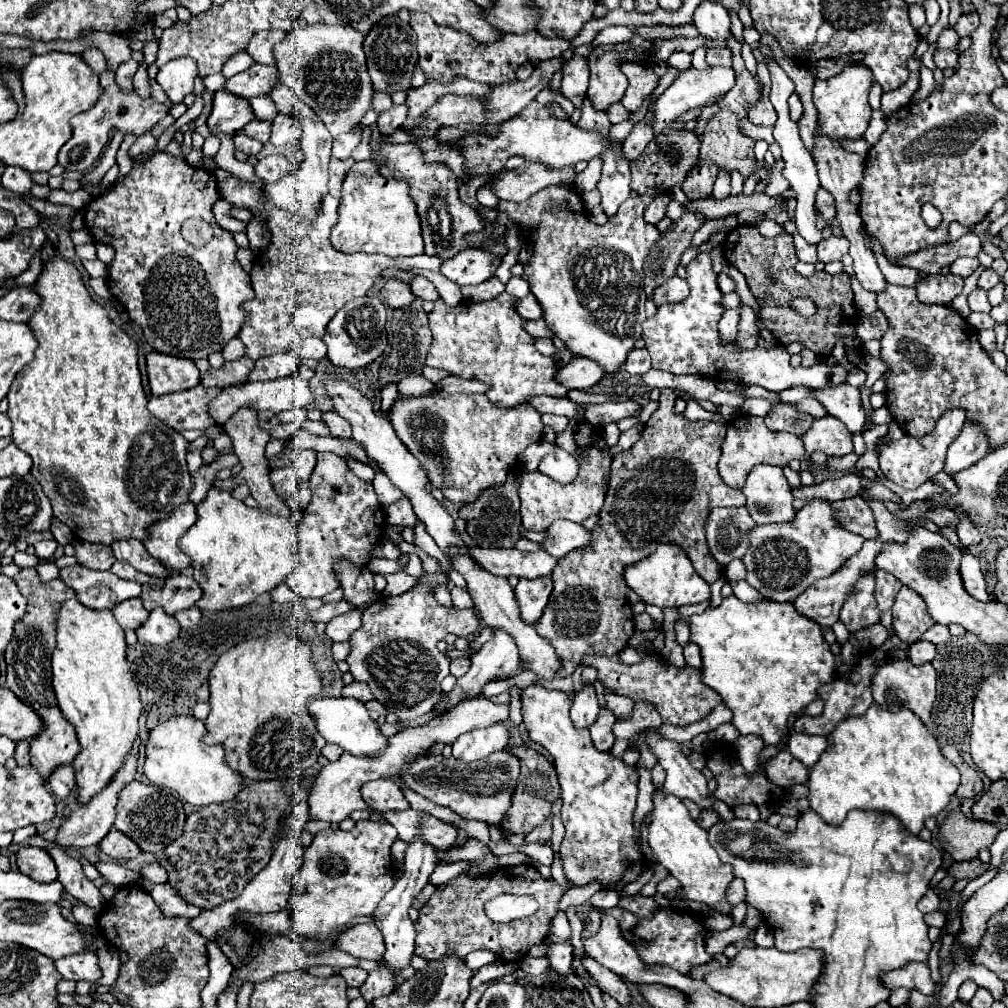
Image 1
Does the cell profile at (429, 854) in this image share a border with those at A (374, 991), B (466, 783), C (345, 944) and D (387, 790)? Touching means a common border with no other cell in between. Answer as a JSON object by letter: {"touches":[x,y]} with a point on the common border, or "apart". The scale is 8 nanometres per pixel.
{"A":{"touches":[388,972]},"B":"apart","C":{"touches":[383,939]},"D":"apart"}

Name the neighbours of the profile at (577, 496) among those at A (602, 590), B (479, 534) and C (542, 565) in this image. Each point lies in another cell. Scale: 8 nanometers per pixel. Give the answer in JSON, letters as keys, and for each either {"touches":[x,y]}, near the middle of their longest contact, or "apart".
{"A":{"touches":[607,486]},"B":{"touches":[519,501]},"C":"apart"}

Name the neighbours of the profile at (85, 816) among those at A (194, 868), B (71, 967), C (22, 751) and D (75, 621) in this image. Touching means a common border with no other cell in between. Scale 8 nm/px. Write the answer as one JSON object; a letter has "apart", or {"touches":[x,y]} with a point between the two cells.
{"A":"apart","B":"apart","C":"apart","D":{"touches":[111,777]}}

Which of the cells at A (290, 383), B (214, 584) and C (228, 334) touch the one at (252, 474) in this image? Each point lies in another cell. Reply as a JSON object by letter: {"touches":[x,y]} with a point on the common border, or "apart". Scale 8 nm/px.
{"A":{"touches":[240,410]},"B":{"touches":[273,512]},"C":"apart"}

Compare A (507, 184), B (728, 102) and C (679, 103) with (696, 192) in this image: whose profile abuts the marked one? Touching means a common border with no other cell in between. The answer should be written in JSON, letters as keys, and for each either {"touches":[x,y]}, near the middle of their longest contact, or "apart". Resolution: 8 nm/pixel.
{"A":"apart","B":{"touches":[711,161]},"C":"apart"}

